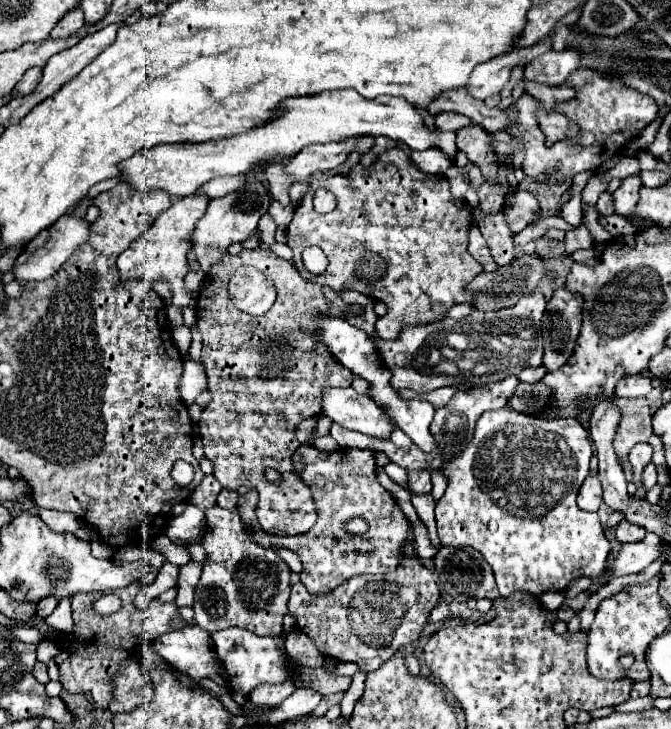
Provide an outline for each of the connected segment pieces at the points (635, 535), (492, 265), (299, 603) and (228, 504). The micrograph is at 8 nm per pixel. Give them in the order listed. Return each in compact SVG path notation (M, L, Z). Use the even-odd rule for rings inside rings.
M620 522L618 524L618 528L616 528L616 532L614 532L614 538L618 540L618 542L638 542L638 540L642 540L646 535L646 530L642 527L633 525L627 522Z
M474 224L470 230L470 244L468 244L468 252L484 266L484 272L496 272L500 266L494 262L494 258L490 256L490 248L486 244L486 240L482 238L478 226Z
M404 554L400 566L394 572L352 576L350 580L346 580L346 584L340 584L326 596L314 596L306 590L304 584L294 584L288 610L296 618L296 626L300 628L300 632L308 634L324 656L336 658L340 662L354 662L362 672L372 672L380 664L384 664L396 650L400 650L404 644L414 642L422 634L428 614L438 604L438 598L440 592L432 570L416 554ZM396 630L402 630L402 636L396 636Z
M222 488L222 492L218 494L218 506L220 506L220 508L234 510L236 500L238 500L238 492L236 492L236 490L226 490L226 488Z

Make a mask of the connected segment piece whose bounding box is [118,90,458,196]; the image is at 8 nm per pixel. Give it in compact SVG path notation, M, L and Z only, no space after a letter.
M328 90L316 96L288 98L272 122L232 138L204 144L162 144L136 152L130 160L118 164L118 178L140 192L164 190L174 196L190 196L216 176L246 174L256 164L264 164L274 158L290 158L310 144L328 144L332 140L356 138L364 134L400 140L410 150L438 148L450 160L458 154L456 132L430 130L418 110L412 104L406 104L406 100L398 100L396 96L364 98L354 90Z

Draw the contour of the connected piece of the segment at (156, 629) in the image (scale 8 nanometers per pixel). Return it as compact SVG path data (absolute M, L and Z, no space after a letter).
M138 582L122 590L114 590L114 594L122 600L122 608L110 616L96 615L96 610L92 608L94 600L101 597L101 592L83 593L83 596L74 596L72 600L72 616L74 616L76 630L70 636L62 636L60 644L70 642L74 646L66 646L70 658L60 666L60 684L72 694L78 692L94 694L94 702L98 708L108 708L110 704L110 696L114 690L110 686L110 676L114 676L118 664L126 660L134 648L150 644L158 636L166 634L170 630L170 620L178 614L178 606L174 602L162 604L158 600L152 600L146 612L136 608L132 600L140 594L140 590L142 586Z

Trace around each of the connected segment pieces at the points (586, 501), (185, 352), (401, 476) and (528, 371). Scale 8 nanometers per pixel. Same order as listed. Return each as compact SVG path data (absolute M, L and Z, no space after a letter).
M588 476L584 484L580 486L578 498L576 498L578 508L584 508L584 512L598 512L602 504L602 488L598 476Z
M182 325L172 329L172 341L183 357L189 357L192 334L189 327Z
M388 462L388 464L384 466L384 470L386 470L386 474L388 474L398 486L408 488L408 472L406 472L404 468L400 468L400 466L394 464L394 462Z
M538 366L538 368L524 368L518 378L520 382L526 382L526 384L532 384L532 382L540 382L540 378L546 374L546 368L544 366Z

